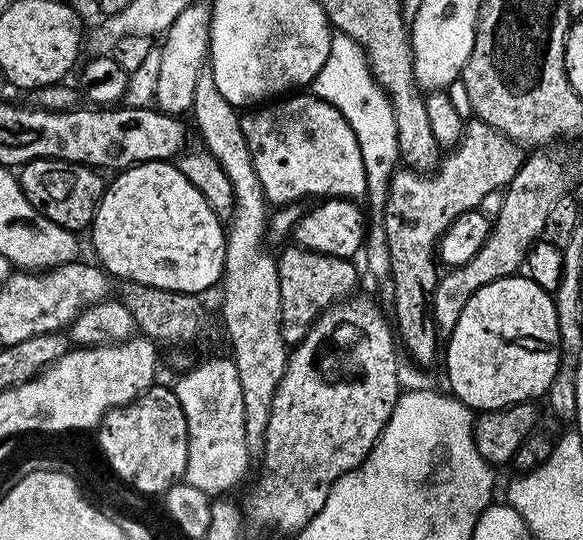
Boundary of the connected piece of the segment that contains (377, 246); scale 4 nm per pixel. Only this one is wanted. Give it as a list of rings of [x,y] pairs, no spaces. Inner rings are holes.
[[[338,33],[331,36],[329,57],[325,57],[325,65],[321,65],[321,73],[317,73],[313,94],[339,110],[341,117],[349,121],[349,129],[353,129],[357,137],[357,145],[361,145],[361,157],[365,161],[367,170],[367,195],[369,200],[371,199],[369,230],[365,235],[367,267],[377,278],[386,280],[391,274],[391,258],[389,241],[385,233],[383,207],[387,199],[387,186],[391,183],[396,165],[400,162],[397,125],[391,102],[378,81],[371,76],[371,68],[367,66],[367,57],[363,48],[347,35]]]

